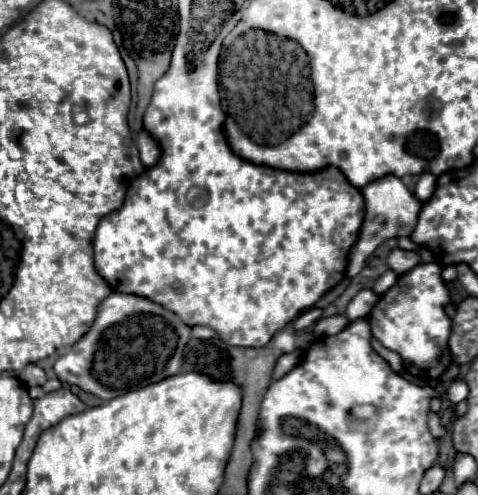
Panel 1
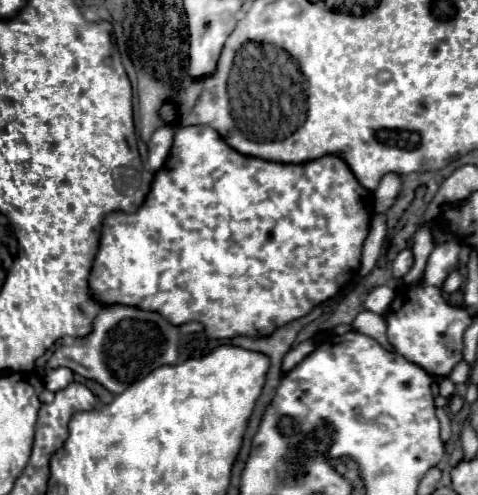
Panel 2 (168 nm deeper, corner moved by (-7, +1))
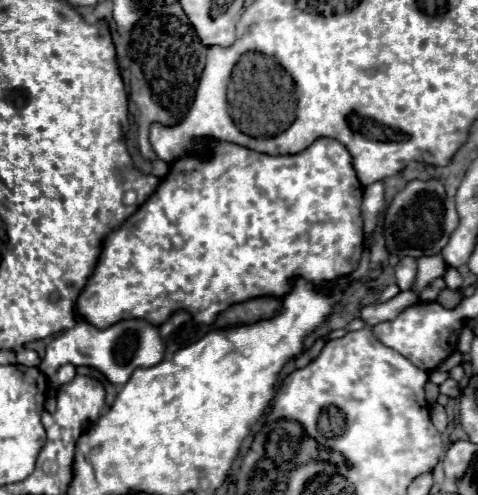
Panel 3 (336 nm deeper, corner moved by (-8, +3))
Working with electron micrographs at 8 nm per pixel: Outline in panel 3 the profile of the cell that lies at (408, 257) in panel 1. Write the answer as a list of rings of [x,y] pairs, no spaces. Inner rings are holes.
[[[404,256],[398,264],[396,264],[396,284],[400,290],[410,290],[416,278],[416,258],[412,256]]]

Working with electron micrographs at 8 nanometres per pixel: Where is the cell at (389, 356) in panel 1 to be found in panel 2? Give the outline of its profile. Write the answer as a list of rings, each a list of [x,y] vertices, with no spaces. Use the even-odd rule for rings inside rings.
[[[363,310],[357,314],[357,318],[353,320],[353,328],[361,334],[367,334],[371,338],[375,338],[381,346],[385,346],[387,350],[391,350],[389,342],[387,342],[387,322],[383,314],[375,314],[369,310]]]

